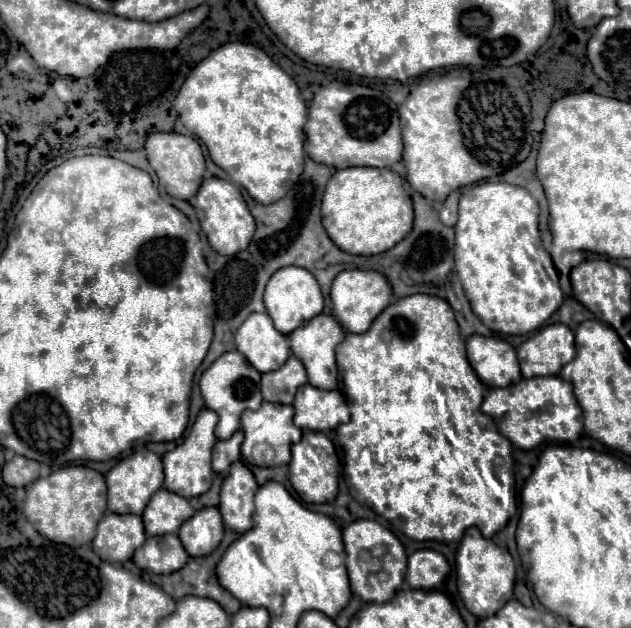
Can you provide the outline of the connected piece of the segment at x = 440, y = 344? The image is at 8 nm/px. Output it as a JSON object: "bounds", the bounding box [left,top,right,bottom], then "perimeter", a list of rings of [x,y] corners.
{"bounds":[336,294,518,542],"perimeter":[[[412,294],[412,296],[398,298],[398,302],[386,306],[376,316],[372,326],[364,334],[348,334],[344,342],[340,342],[340,346],[336,348],[336,362],[338,362],[338,372],[340,372],[340,390],[346,396],[350,414],[352,414],[350,422],[338,426],[336,434],[344,450],[344,479],[354,499],[361,504],[366,504],[376,514],[384,516],[386,520],[400,524],[402,534],[418,542],[426,542],[426,540],[458,542],[462,539],[464,530],[470,526],[480,528],[484,538],[492,538],[498,530],[502,530],[508,524],[508,520],[518,511],[514,490],[514,472],[512,472],[512,444],[508,442],[508,438],[504,438],[496,430],[496,424],[492,422],[492,418],[480,412],[480,406],[484,400],[484,384],[480,382],[480,378],[468,364],[464,338],[460,334],[454,312],[446,300],[438,296],[430,296],[430,294]]]}

